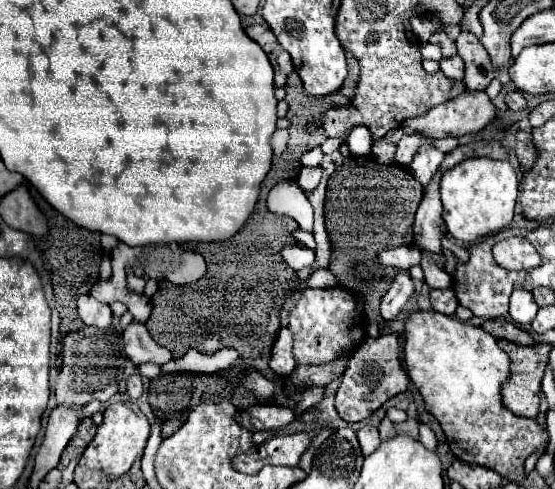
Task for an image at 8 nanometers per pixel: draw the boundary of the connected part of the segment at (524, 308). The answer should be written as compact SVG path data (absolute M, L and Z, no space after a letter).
M513 289L511 293L511 305L509 305L509 315L515 323L519 325L529 325L533 317L537 315L539 307L533 301L533 293L525 289Z

